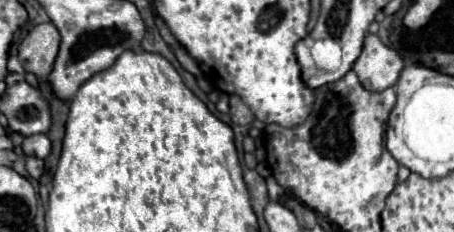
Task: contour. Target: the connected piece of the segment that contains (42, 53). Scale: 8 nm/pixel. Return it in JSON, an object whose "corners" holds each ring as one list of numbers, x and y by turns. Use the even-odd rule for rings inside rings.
{"corners":[[53,23,35,25,19,45,19,61,27,73,47,79,59,51,59,31]]}

